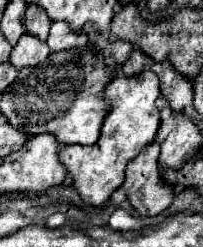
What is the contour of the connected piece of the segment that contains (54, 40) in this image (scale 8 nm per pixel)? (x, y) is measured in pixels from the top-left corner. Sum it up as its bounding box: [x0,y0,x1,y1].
[48,22,88,52]

